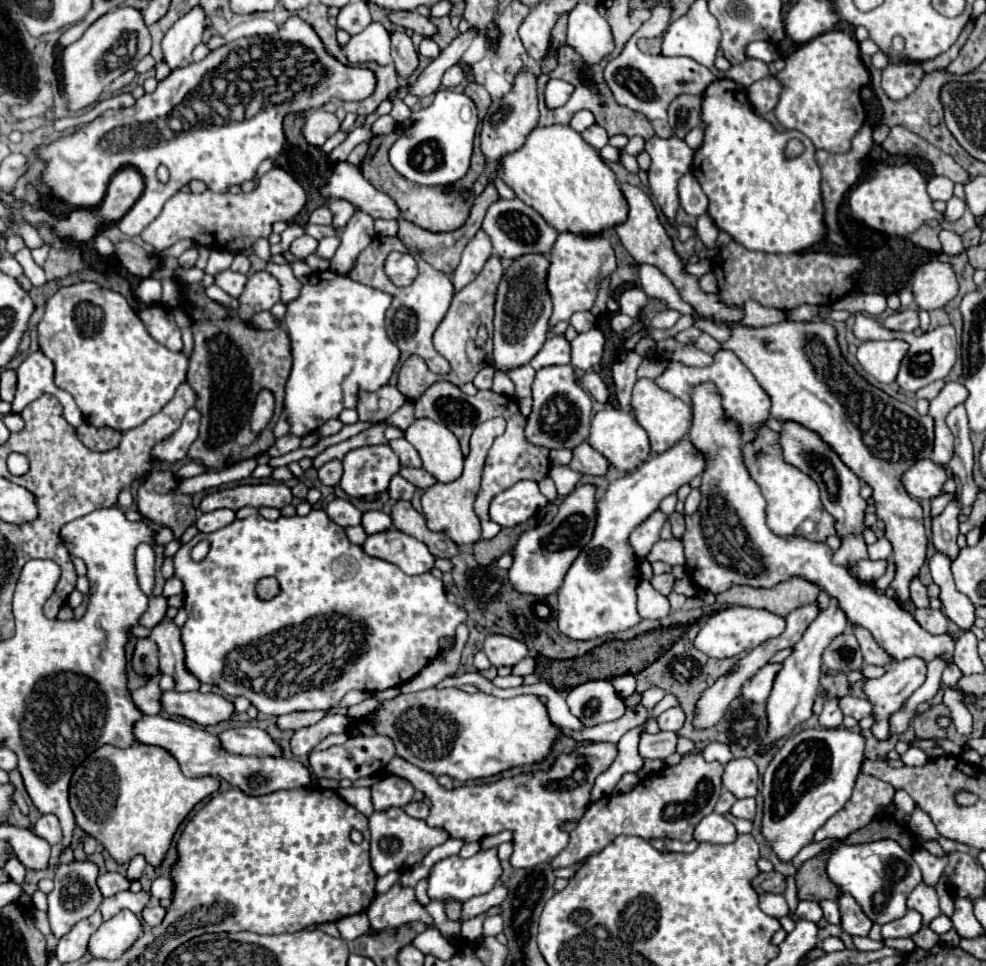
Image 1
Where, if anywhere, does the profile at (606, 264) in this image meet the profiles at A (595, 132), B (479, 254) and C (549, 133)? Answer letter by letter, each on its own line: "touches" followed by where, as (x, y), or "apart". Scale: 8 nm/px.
A: apart
B: apart
C: touches (581, 234)

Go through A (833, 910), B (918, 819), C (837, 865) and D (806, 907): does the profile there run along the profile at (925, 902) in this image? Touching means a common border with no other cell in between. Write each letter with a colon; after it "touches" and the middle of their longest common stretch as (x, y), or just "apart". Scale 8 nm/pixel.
A: apart
B: apart
C: touches (908, 894)
D: apart

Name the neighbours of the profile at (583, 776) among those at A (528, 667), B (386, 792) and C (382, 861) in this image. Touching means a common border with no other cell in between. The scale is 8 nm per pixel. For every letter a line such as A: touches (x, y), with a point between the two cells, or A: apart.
A: apart
B: touches (402, 777)
C: touches (439, 827)

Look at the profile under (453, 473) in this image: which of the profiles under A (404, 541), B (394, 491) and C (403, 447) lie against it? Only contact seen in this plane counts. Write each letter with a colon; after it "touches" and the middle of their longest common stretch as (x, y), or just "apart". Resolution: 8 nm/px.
A: apart
B: apart
C: touches (414, 447)

